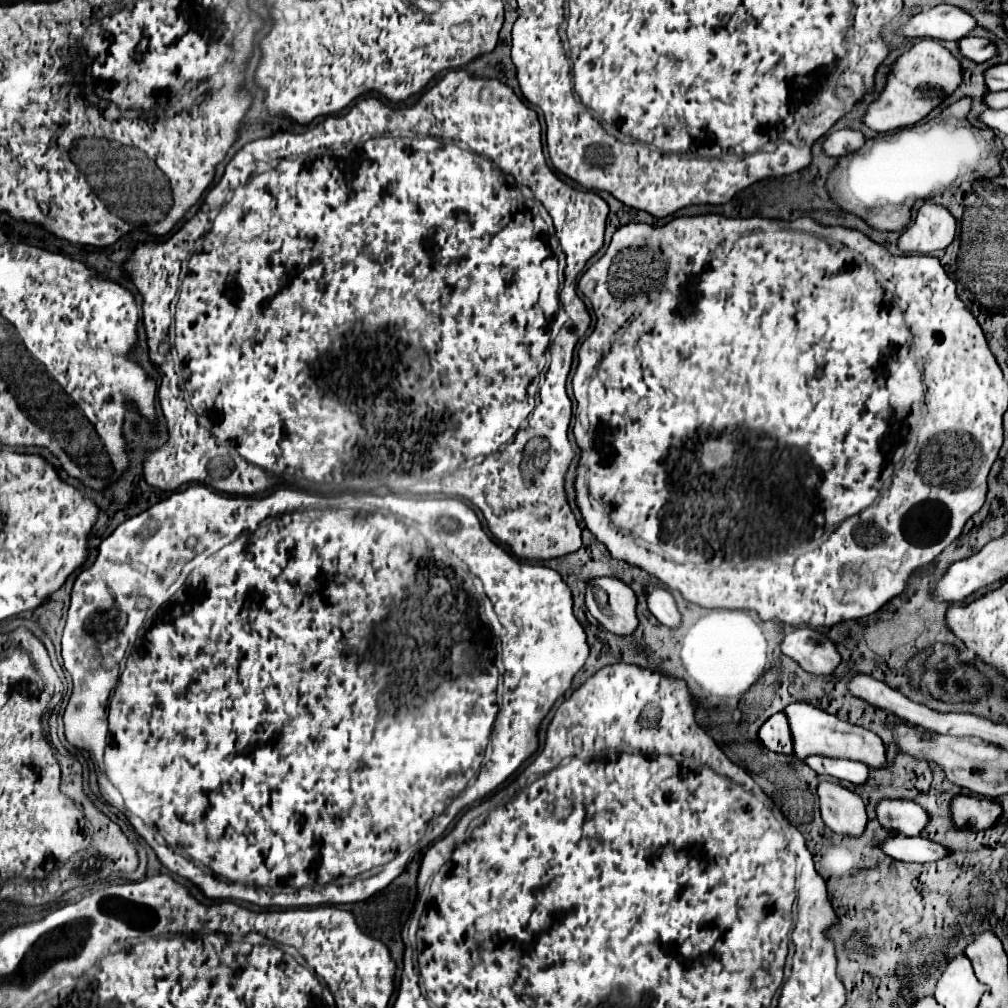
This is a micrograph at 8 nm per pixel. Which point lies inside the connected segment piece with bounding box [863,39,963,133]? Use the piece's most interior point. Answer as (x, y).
(925, 75)

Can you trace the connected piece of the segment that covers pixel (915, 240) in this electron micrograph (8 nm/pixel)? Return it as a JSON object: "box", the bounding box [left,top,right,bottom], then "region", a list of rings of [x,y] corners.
{"box":[899,201,957,253],"region":[[[927,201],[915,221],[899,237],[903,253],[933,253],[945,249],[955,237],[957,221],[947,207]]]}

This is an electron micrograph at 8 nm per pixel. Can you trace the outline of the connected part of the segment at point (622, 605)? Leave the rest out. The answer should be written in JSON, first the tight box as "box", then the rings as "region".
{"box":[587,577,637,635],"region":[[[597,577],[587,583],[589,613],[613,635],[633,635],[637,629],[637,597],[615,577]]]}

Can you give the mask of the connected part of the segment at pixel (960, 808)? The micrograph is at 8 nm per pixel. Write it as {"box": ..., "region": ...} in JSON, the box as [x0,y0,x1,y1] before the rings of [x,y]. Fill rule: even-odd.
{"box":[949,795,1003,831],"region":[[[955,795],[949,805],[953,823],[969,831],[991,829],[1003,815],[1003,807],[995,799],[977,799],[971,795]]]}

